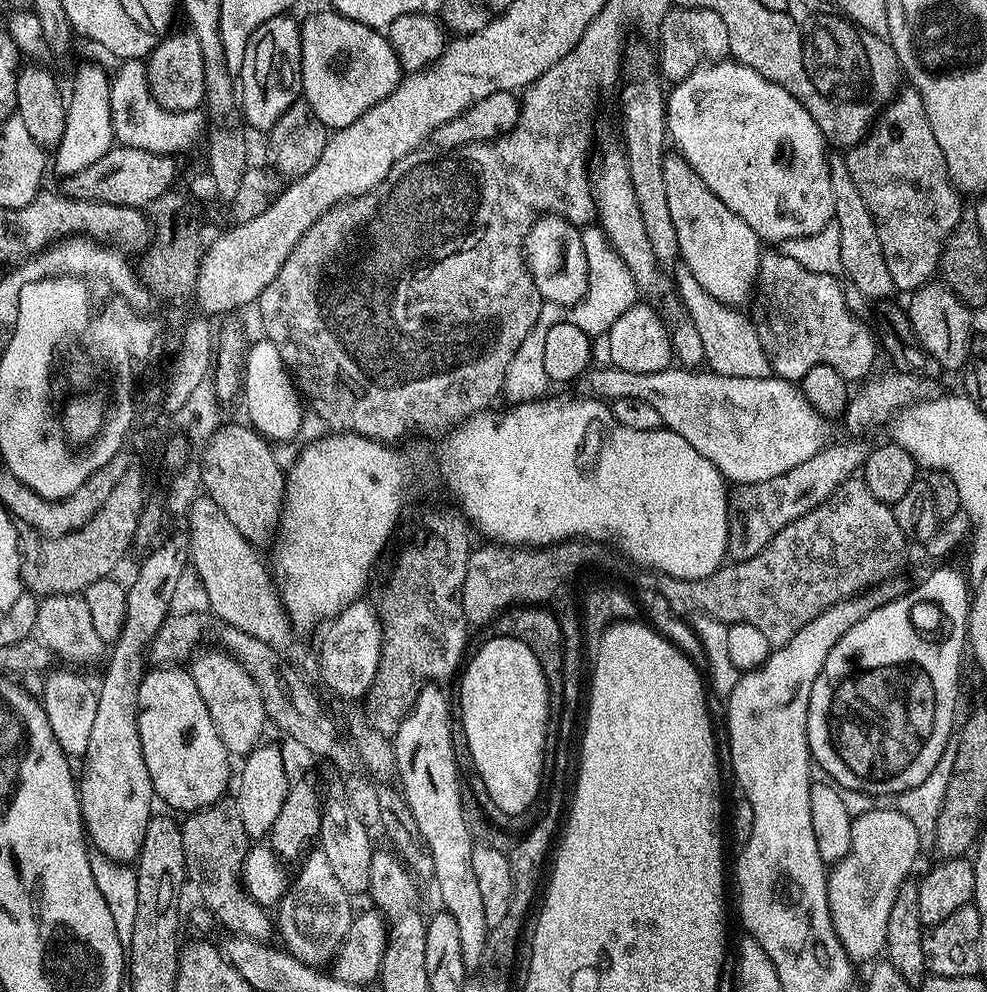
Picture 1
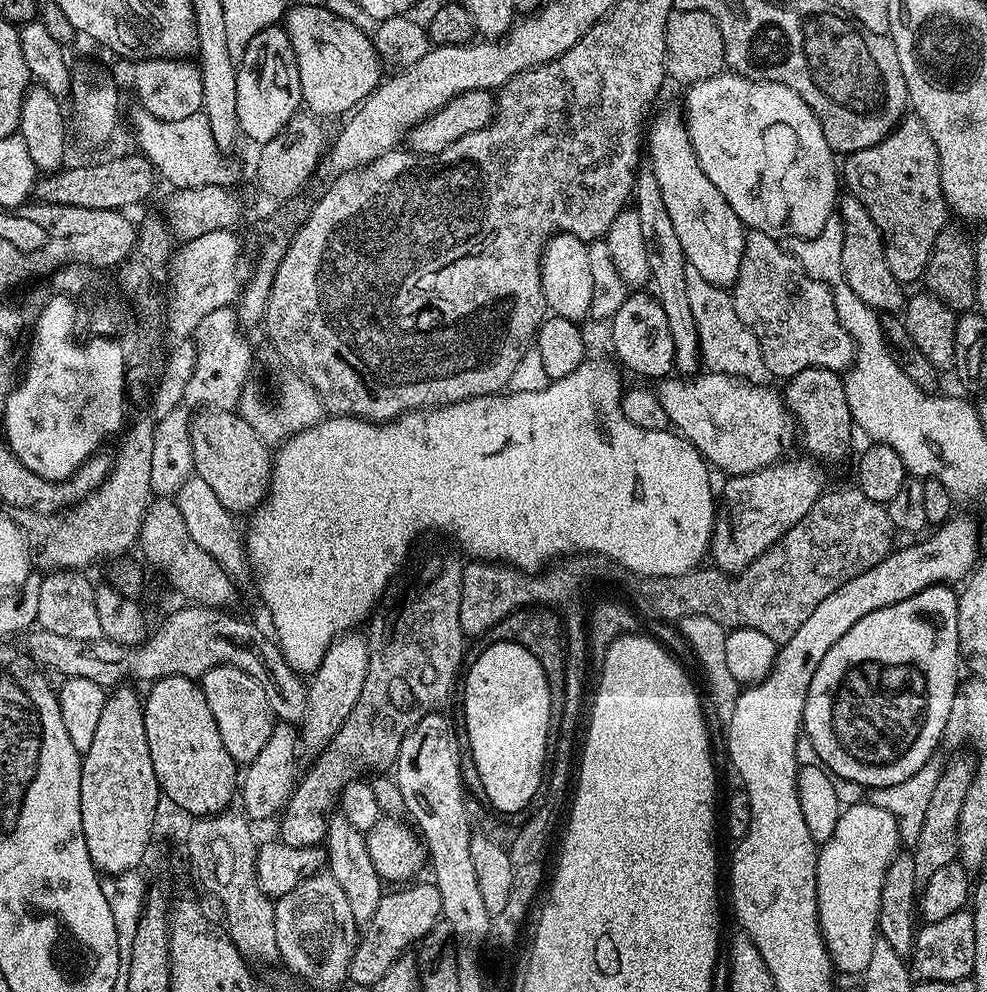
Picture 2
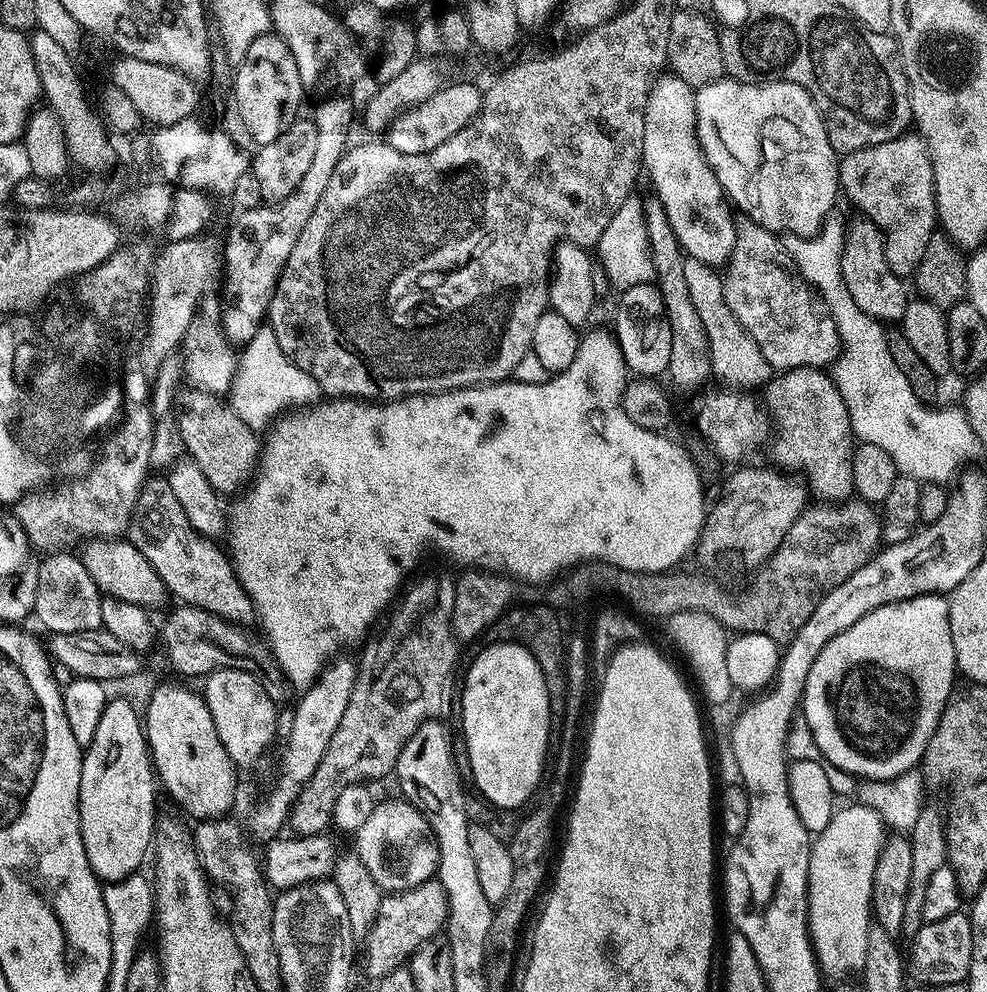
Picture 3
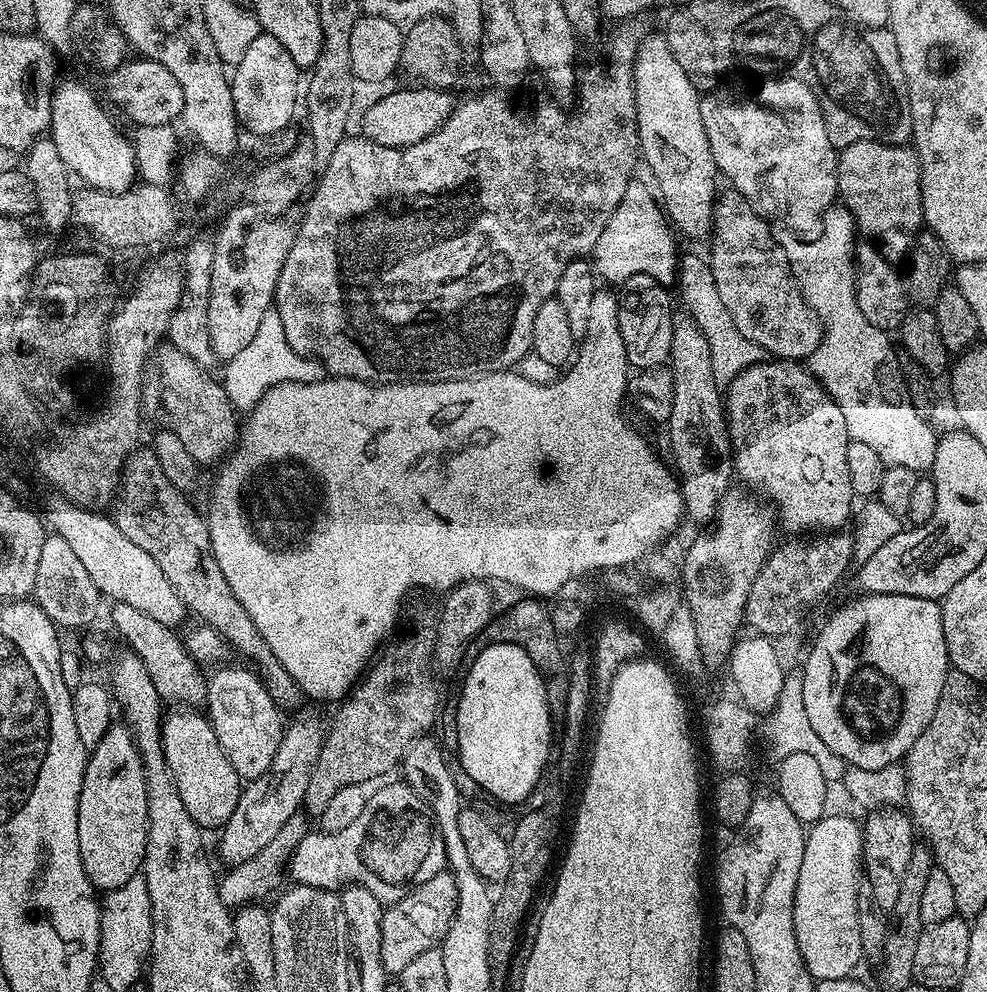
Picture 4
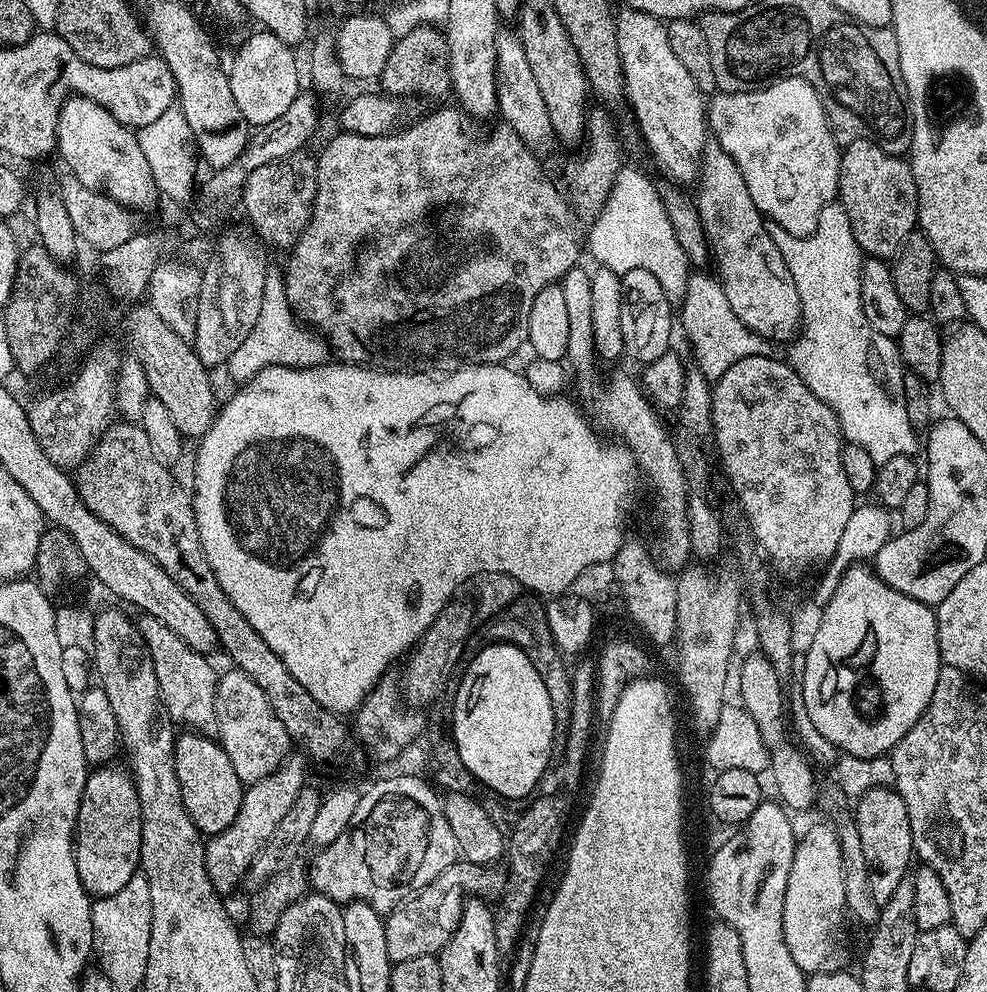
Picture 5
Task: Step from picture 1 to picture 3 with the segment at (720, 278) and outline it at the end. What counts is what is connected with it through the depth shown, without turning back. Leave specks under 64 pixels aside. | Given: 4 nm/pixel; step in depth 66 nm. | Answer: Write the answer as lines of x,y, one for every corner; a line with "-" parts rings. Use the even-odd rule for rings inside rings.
665,74
661,80
659,77
648,91
644,117
646,134
642,168
646,176
652,179
655,199
662,202
680,247
687,255
698,258
698,262
713,266
727,264
736,240
737,223
732,220
733,209
726,203
724,187
704,157
696,133
694,89
677,76

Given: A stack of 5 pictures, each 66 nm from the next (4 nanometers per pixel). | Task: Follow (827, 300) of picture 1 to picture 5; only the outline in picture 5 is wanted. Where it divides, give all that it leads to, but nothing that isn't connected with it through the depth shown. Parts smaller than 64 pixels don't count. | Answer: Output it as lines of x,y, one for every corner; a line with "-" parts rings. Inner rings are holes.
718,146
705,147
698,177
699,188
700,196
695,197
696,209
700,212
704,232
708,235
710,254
714,259
714,264
716,260
715,275
724,287
726,299
730,301
734,314
738,314
738,318
742,318
744,325
762,338
773,342
791,341
797,335
802,323
798,286
794,286
790,266
786,266
782,258
782,250
778,250
774,238
770,238
765,217
760,215
758,206
754,206
754,198
750,198
750,190
746,190
746,178
742,178
734,158

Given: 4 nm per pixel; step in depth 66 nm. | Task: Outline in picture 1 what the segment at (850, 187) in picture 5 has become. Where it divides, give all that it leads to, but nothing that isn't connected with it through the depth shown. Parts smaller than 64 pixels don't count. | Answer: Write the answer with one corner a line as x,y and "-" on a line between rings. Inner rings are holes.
904,86
897,91
892,101
876,117
876,123
872,125
865,140
855,148
847,149
846,159
854,178
854,186
858,186
858,194
862,194
862,199
866,201
874,218
878,242
882,242
882,258
886,258
886,266
890,269
890,278
894,278
896,292
916,292
937,275
944,244
962,219
962,196
952,185
942,146
938,146
938,138
934,138
934,130
930,130
926,106
922,106
922,98
915,88

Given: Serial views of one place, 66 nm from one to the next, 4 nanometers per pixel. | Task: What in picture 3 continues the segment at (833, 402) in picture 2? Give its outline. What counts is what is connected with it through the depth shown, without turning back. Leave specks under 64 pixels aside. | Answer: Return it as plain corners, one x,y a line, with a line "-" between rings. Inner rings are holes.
789,368
773,375
766,384
768,404
772,407
772,416
776,419
776,437
772,440
771,463
777,469
789,473
808,472
812,481
807,482
809,493
817,496
820,502
843,502
853,495
852,491
852,450
854,437
850,414
846,410
846,402
842,402
842,394
838,394
838,386
824,368

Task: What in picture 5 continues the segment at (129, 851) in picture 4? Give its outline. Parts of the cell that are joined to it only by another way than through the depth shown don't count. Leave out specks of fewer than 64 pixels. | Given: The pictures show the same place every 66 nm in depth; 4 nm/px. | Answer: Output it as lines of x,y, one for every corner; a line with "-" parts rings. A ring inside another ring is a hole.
104,763
89,771
76,815
74,851
78,878
93,898
115,894
140,866
142,810
131,771
123,763

